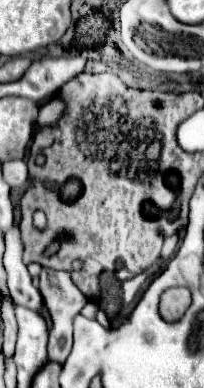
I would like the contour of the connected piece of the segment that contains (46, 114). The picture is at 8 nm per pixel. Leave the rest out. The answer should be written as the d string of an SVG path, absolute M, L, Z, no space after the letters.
M57 98L49 100L47 104L43 104L41 110L39 110L37 124L39 126L47 126L49 122L57 122L57 118L61 118L61 106L65 106L65 104L63 102L57 102Z

